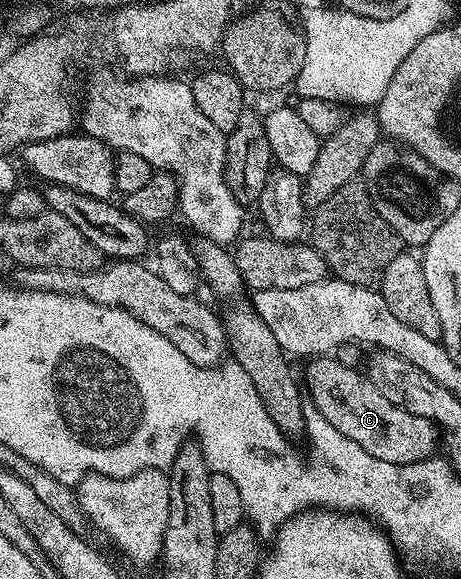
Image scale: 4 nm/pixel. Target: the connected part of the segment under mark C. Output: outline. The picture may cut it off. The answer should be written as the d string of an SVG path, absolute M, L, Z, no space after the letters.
M331 355L316 356L307 363L309 365L305 371L309 376L312 406L325 420L379 461L415 464L434 456L441 435L433 420L419 417L405 407L393 404L379 391L368 374L346 367L343 362L333 358Z

